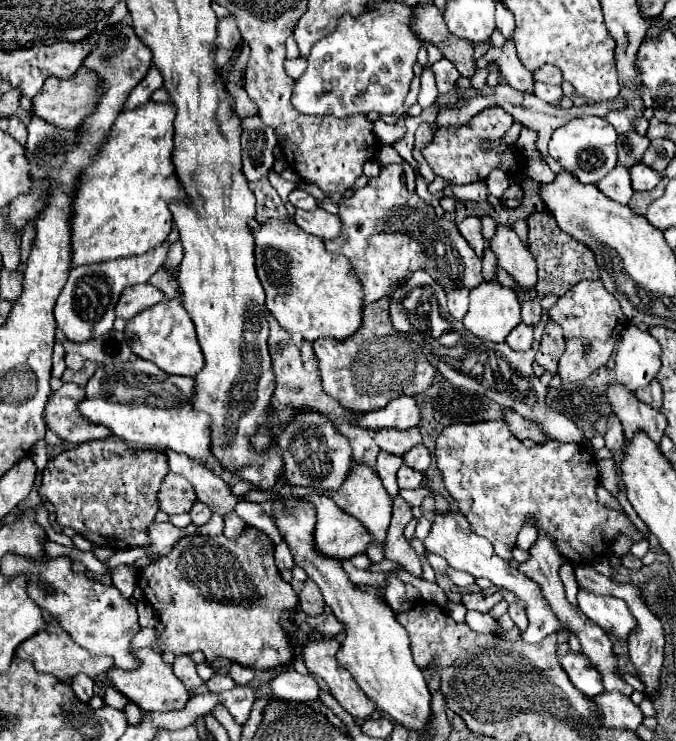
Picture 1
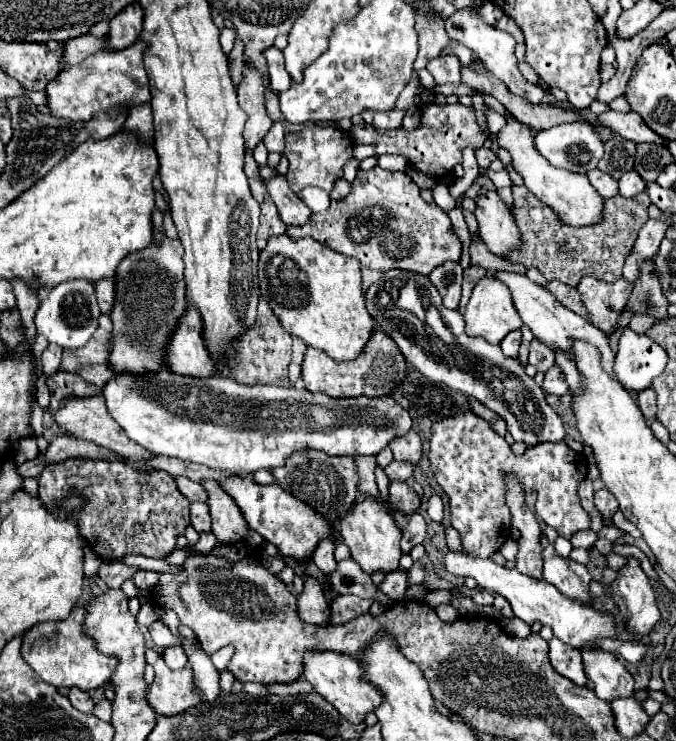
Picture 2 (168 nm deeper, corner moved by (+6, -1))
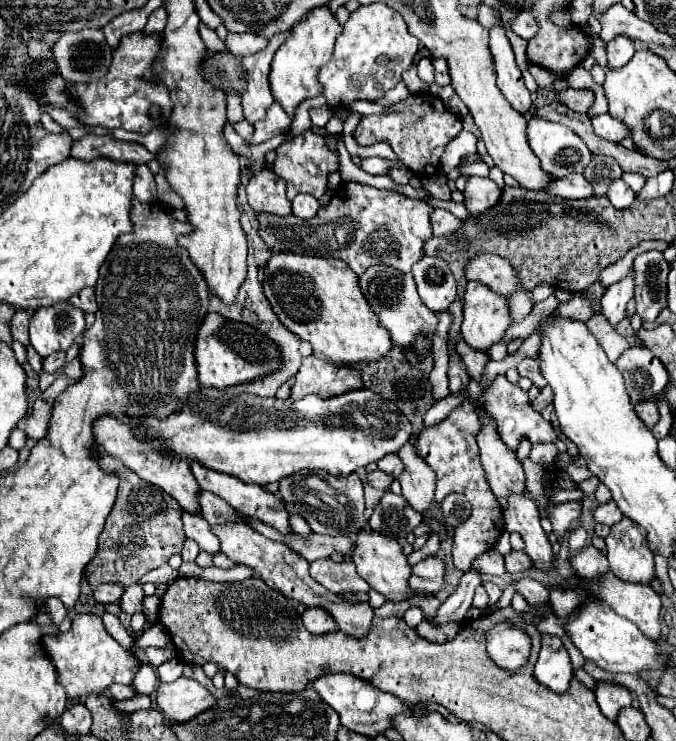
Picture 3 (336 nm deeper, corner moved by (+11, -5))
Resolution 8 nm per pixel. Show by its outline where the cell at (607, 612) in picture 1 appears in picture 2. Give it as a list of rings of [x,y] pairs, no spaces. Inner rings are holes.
[[[542,532],[542,576],[546,582],[556,586],[562,594],[568,594],[568,598],[590,598],[588,584],[590,574],[584,564],[578,564],[570,558],[558,556],[552,542],[548,542],[546,534]]]

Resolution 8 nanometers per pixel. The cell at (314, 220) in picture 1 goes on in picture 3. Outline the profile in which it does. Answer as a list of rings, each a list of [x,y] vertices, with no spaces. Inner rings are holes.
[[[261,170],[247,184],[249,204],[255,212],[267,212],[277,216],[291,214],[291,200],[285,196],[285,182],[273,170]]]

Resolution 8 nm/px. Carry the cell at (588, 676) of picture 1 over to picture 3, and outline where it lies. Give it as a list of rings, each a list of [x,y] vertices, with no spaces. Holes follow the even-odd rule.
[[[541,634],[541,652],[535,664],[535,678],[553,692],[565,692],[573,680],[573,666],[561,638]]]

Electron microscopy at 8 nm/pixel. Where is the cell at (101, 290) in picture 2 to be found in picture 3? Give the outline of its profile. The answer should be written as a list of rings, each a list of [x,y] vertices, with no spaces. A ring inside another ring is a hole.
[[[85,288],[81,292],[77,292],[75,296],[69,298],[71,304],[75,304],[77,308],[81,308],[83,312],[97,312],[97,302],[95,302],[95,288]]]

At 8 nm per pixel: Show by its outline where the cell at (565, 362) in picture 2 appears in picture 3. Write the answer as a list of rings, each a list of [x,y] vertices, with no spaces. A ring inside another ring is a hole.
[[[467,282],[461,336],[475,350],[489,350],[511,324],[507,302],[481,282]]]

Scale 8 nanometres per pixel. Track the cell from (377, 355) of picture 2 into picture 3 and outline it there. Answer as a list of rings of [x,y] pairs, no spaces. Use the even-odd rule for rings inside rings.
[[[315,354],[303,358],[303,364],[291,386],[291,400],[301,400],[307,394],[321,398],[339,396],[363,388],[361,372],[355,368],[333,368],[333,364]]]

